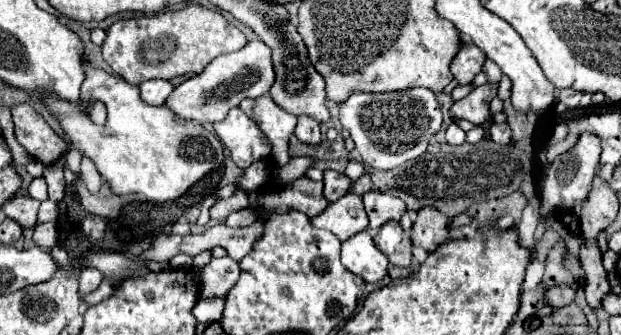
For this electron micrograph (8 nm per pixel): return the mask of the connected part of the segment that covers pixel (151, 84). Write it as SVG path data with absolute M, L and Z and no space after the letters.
M152 79L152 81L144 81L144 85L140 85L142 99L148 105L164 105L172 91L174 91L172 83L164 81L164 79Z

